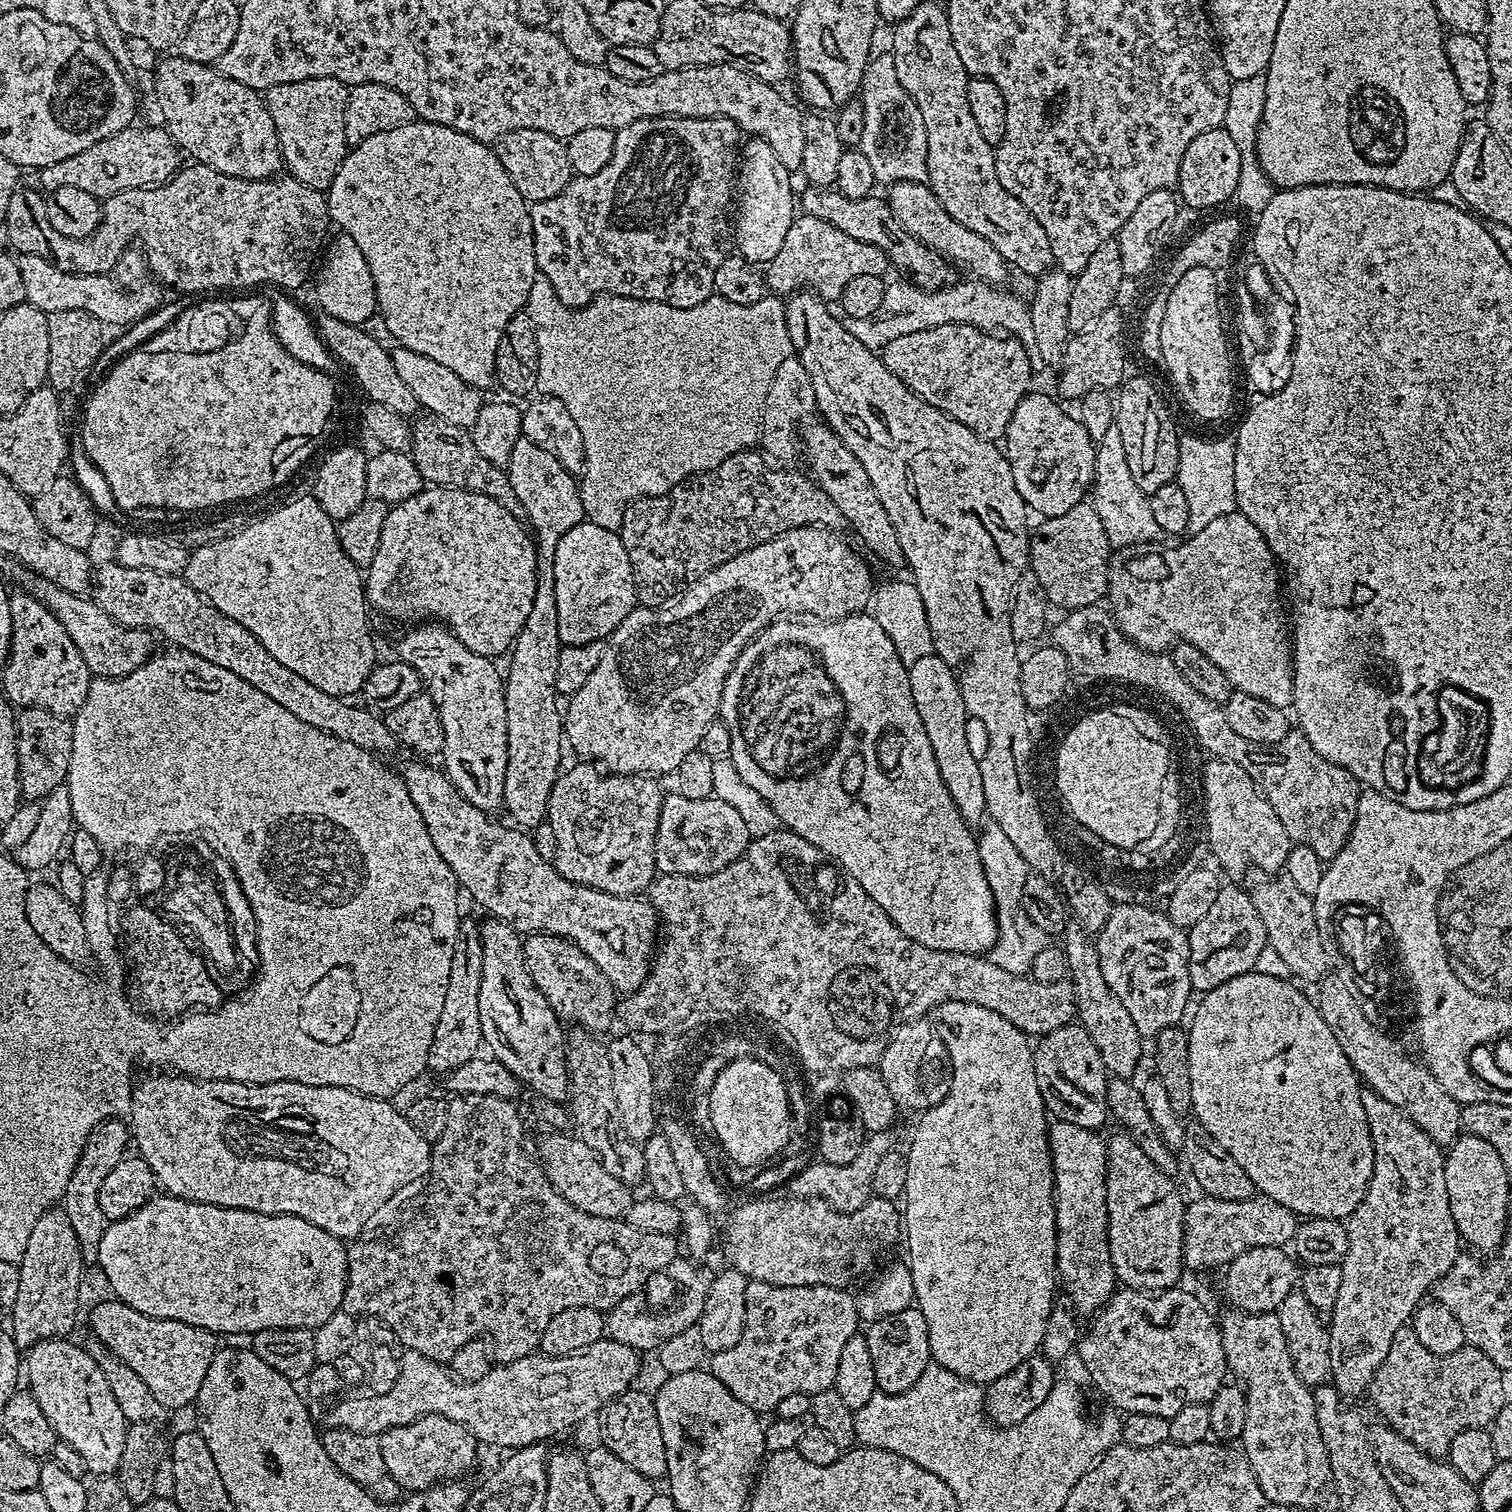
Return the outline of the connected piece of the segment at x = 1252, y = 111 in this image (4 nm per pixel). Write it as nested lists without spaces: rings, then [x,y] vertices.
[[[1266,75],[1237,80],[1230,90],[1230,106],[1226,106],[1226,118],[1222,127],[1230,134],[1230,138],[1238,146],[1242,156],[1242,171],[1238,174],[1238,186],[1234,204],[1241,208],[1241,213],[1249,212],[1252,218],[1259,216],[1266,206],[1270,206],[1270,198],[1274,185],[1270,177],[1262,170],[1256,160],[1256,135],[1262,122],[1262,110],[1266,106]]]

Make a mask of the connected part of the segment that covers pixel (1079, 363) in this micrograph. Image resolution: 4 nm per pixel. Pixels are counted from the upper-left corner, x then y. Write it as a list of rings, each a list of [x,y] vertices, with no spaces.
[[[1116,306],[1106,310],[1082,332],[1075,333],[1069,339],[1064,351],[1063,367],[1059,369],[1060,381],[1056,384],[1065,401],[1075,401],[1086,392],[1119,389],[1125,379],[1124,316],[1119,310]]]

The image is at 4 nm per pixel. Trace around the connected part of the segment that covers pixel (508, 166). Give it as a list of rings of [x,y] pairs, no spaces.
[[[510,130],[495,141],[494,151],[498,162],[502,162],[502,170],[510,174],[510,182],[514,182],[518,194],[522,194],[529,205],[560,196],[574,178],[567,143],[554,134],[546,134],[546,130]]]

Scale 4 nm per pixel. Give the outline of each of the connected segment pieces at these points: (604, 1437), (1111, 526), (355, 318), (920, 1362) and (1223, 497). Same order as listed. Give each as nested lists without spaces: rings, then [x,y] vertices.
[[[629,1390],[614,1398],[599,1413],[599,1443],[610,1450],[610,1454],[622,1458],[626,1466],[638,1470],[647,1480],[663,1481],[668,1475],[666,1466],[666,1442],[662,1442],[662,1426],[658,1426],[658,1410],[655,1399],[644,1392]]]
[[[1114,426],[1096,444],[1090,503],[1098,518],[1102,518],[1102,526],[1113,549],[1128,550],[1133,546],[1148,546],[1159,541],[1156,539],[1161,539],[1158,522],[1154,522],[1154,514],[1150,514],[1148,496],[1138,490],[1134,478],[1130,478],[1130,466],[1126,466],[1126,450],[1122,450],[1122,434],[1118,434]]]
[[[343,234],[334,236],[331,237],[332,245],[330,240],[314,272],[316,300],[320,303],[319,311],[330,314],[330,318],[338,318],[338,322],[357,326],[367,325],[367,320],[371,316],[375,317],[378,312],[374,278],[370,275],[370,266],[366,266],[366,258],[362,250],[358,250],[354,238]]]
[[[913,1306],[906,1310],[898,1310],[898,1314],[890,1314],[890,1318],[871,1321],[867,1325],[866,1335],[870,1346],[870,1358],[874,1358],[874,1378],[879,1391],[886,1394],[902,1394],[922,1378],[922,1370],[926,1370],[932,1360],[930,1338],[926,1330],[926,1318],[922,1318],[919,1308]]]
[[[1181,435],[1180,457],[1176,480],[1186,490],[1186,502],[1190,502],[1190,522],[1188,532],[1202,530],[1214,518],[1237,511],[1234,490],[1234,450],[1235,443],[1228,440],[1203,440],[1200,436]]]

